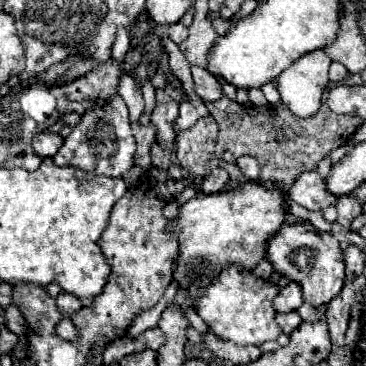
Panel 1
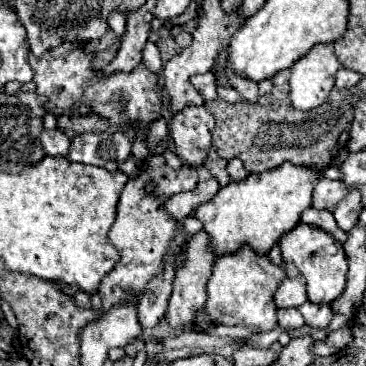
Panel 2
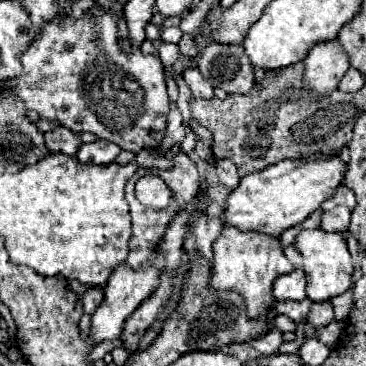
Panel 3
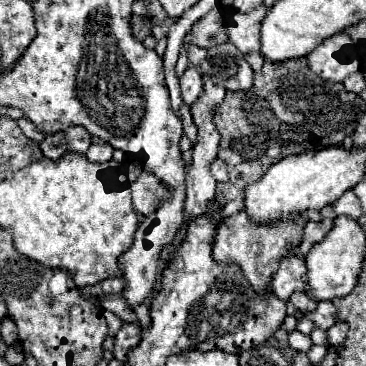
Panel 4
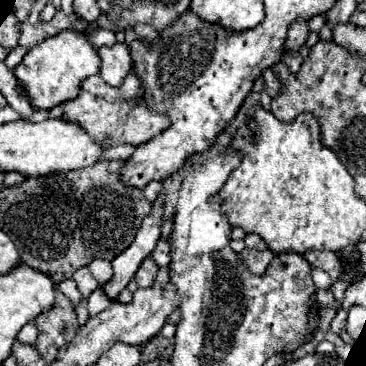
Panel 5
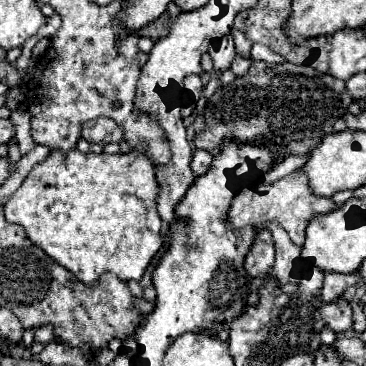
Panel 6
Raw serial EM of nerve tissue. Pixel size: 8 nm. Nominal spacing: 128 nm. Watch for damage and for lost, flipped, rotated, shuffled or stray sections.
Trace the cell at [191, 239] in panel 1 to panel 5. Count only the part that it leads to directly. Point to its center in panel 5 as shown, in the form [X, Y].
[27, 147]

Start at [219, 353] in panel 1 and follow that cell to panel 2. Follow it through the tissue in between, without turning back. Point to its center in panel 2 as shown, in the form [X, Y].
[246, 358]

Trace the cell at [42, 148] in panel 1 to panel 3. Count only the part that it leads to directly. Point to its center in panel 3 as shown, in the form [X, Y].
[59, 140]

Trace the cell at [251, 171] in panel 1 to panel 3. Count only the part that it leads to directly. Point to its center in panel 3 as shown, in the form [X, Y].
[227, 171]

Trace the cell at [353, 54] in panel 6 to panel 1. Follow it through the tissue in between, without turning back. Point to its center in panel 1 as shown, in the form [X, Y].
[300, 87]

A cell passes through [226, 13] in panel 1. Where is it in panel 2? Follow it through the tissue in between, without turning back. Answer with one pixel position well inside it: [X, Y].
[215, 30]

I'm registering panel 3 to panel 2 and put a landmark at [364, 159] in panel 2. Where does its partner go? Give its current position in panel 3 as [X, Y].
[364, 159]

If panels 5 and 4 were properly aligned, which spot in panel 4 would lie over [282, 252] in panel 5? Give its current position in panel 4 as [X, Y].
[67, 149]

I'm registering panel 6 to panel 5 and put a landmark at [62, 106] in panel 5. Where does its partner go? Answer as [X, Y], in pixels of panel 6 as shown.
[322, 217]

